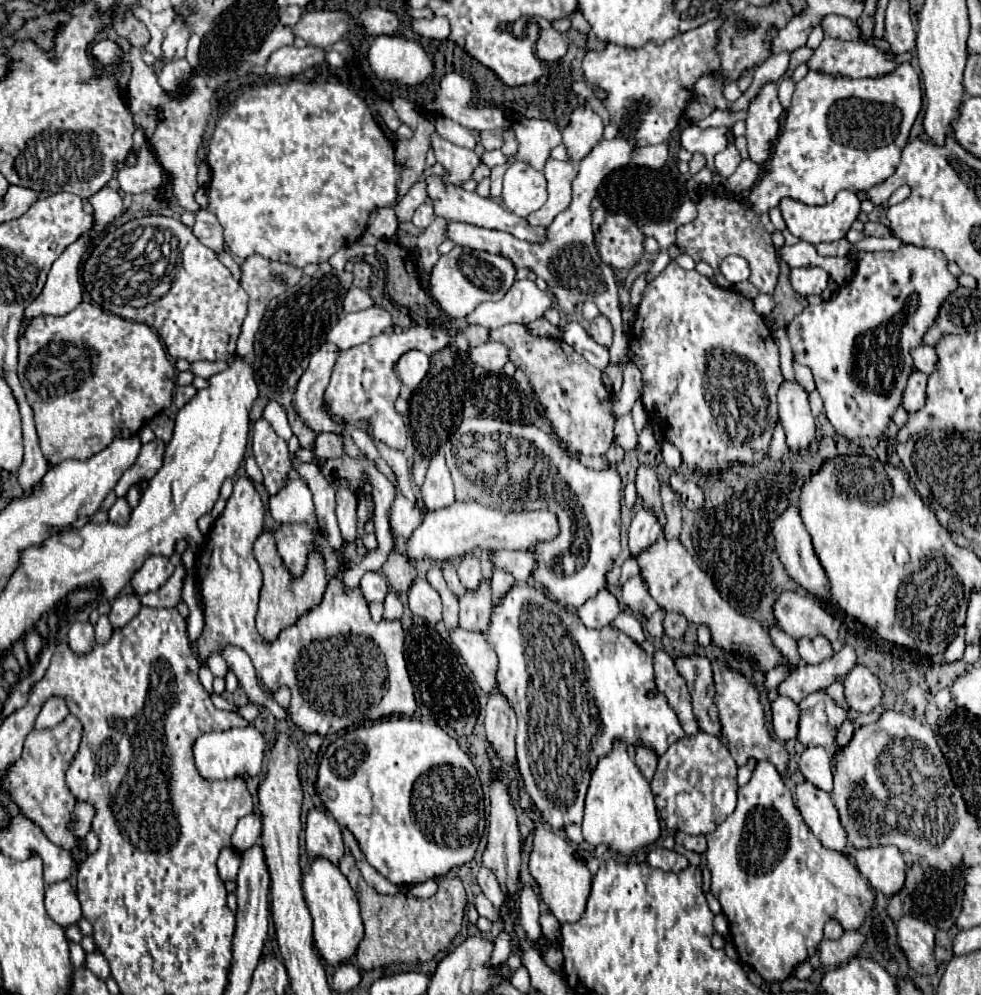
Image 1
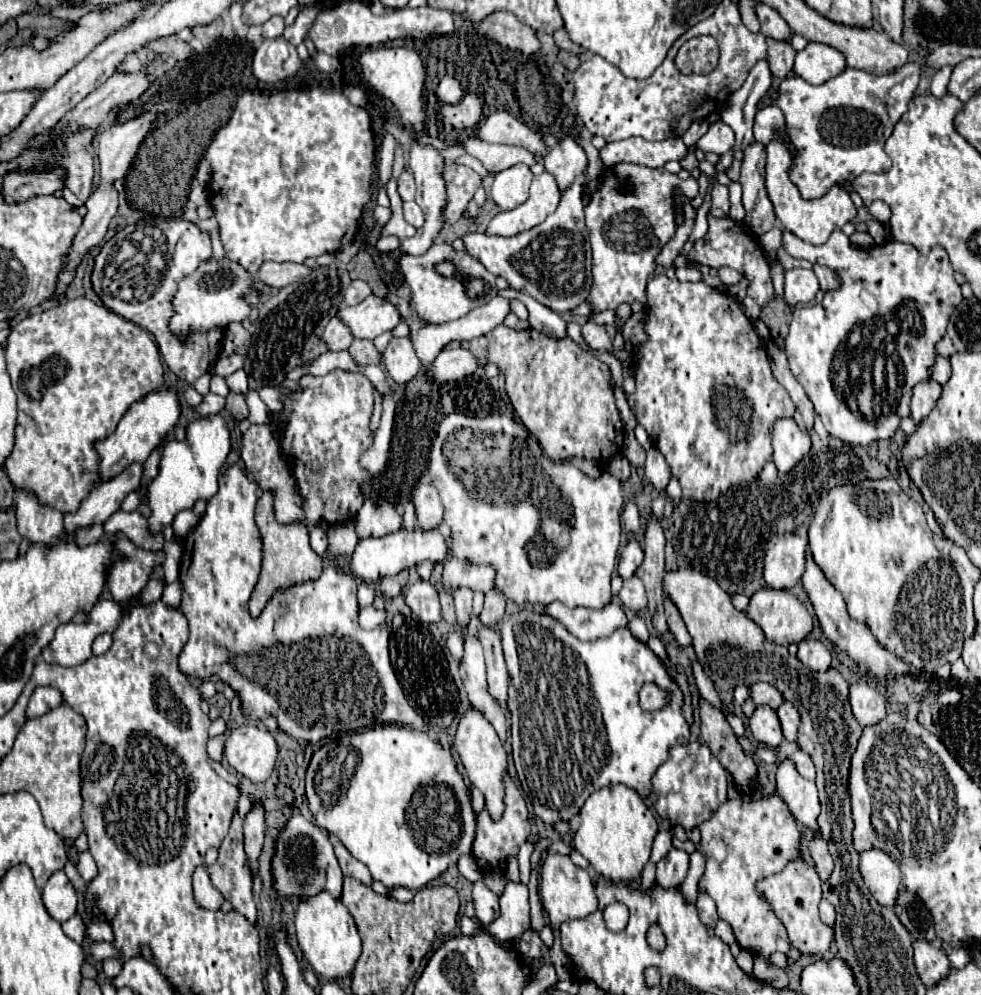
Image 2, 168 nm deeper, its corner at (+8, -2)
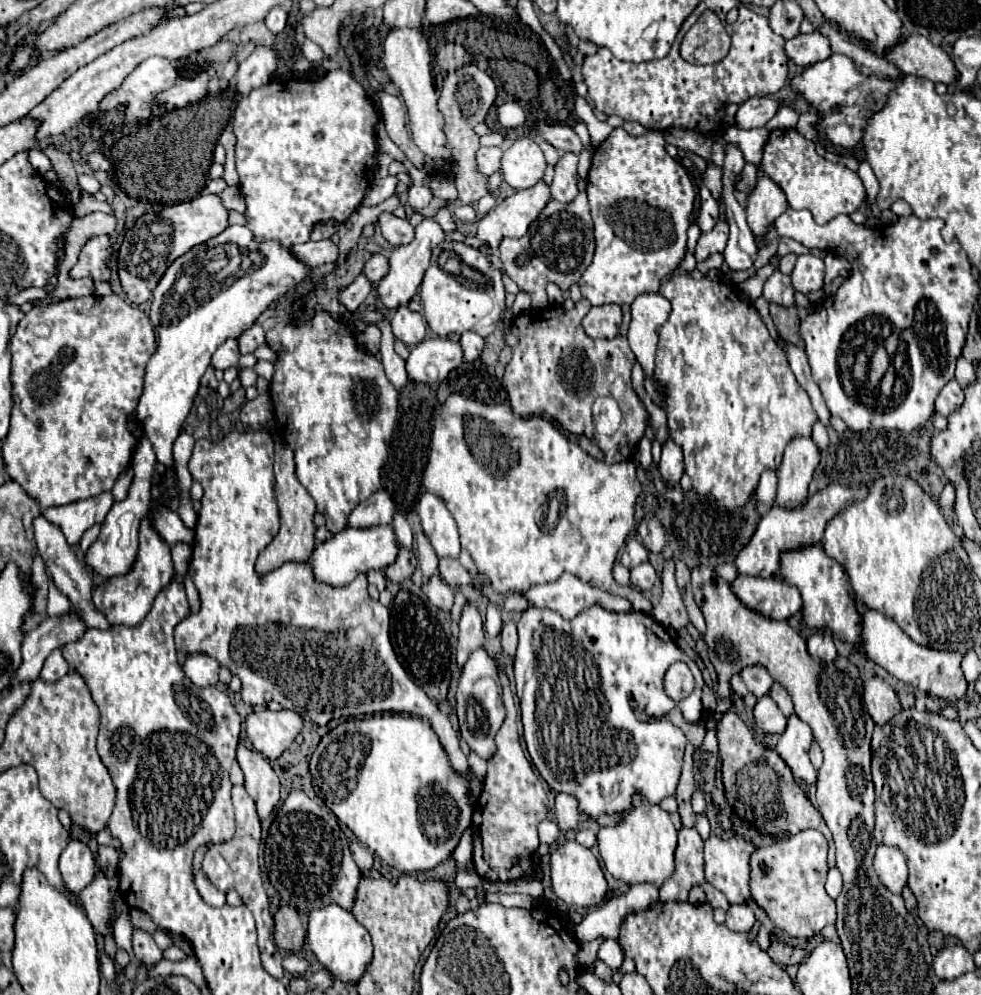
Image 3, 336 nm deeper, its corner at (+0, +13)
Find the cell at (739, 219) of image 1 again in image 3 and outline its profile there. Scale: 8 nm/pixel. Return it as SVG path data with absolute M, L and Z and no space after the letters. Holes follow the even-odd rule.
M779 269L767 279L765 289L763 289L763 297L771 303L777 305L795 305L795 291L791 285L791 277L783 275Z

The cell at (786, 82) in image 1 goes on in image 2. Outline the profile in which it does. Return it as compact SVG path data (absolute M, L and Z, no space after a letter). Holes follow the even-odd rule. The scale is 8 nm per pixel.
M775 136L767 144L767 194L769 194L769 200L773 202L775 216L783 224L783 228L793 232L797 238L815 246L825 244L835 228L843 228L847 222L851 222L857 216L857 208L853 206L853 200L841 186L833 186L829 194L817 200L799 198L797 188L791 184L787 176L789 166L791 166L791 154L785 148L785 144L779 140L779 136Z

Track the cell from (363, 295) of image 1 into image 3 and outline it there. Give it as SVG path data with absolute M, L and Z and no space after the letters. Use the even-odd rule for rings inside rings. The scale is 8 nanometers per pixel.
M375 253L363 267L363 273L369 277L371 283L377 283L381 281L385 275L387 275L387 265L389 265L389 259L381 253Z

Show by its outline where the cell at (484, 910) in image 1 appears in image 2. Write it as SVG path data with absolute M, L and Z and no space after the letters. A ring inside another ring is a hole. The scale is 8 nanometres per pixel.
M483 880L473 884L473 906L475 906L475 916L489 926L491 922L495 922L499 918L499 898L487 890L487 886L483 884Z

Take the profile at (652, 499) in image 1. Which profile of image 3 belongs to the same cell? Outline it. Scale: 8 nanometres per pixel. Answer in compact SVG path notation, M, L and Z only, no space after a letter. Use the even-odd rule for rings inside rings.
M667 561L663 569L663 595L661 595L661 609L653 609L653 617L673 629L683 629L689 625L689 617L681 599L681 593L675 583L675 563Z

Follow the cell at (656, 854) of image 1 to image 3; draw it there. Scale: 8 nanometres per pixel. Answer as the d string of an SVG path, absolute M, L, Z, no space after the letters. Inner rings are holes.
M681 829L679 831L679 845L675 851L675 873L665 881L659 891L659 901L687 901L691 887L699 885L711 907L721 907L727 911L729 903L725 895L707 883L703 873L703 839L699 837L697 829Z

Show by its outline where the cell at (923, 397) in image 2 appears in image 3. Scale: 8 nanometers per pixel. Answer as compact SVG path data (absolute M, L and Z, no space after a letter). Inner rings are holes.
M953 379L953 381L949 381L949 383L941 389L941 393L939 393L937 401L935 401L935 411L937 411L939 415L943 415L943 417L949 417L955 409L959 409L959 405L963 405L963 389L961 389L959 383Z

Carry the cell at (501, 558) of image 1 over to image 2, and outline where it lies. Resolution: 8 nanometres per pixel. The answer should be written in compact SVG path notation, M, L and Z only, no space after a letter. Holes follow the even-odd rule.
M445 560L443 582L451 588L469 586L471 590L489 592L495 584L495 568L489 564L467 564L467 560Z

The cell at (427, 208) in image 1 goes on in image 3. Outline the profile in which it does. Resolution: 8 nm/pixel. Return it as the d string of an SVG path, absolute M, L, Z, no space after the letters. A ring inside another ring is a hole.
M409 187L409 203L411 203L411 207L415 211L427 207L431 199L433 199L433 195L431 195L429 189L425 189L425 187Z

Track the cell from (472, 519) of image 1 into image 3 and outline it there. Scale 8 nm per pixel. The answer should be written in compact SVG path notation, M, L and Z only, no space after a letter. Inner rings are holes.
M389 525L369 527L369 529L353 529L345 527L339 533L333 533L327 541L315 545L309 557L309 567L319 583L327 583L331 587L343 587L351 583L357 573L367 573L371 569L385 569L397 557L399 541Z

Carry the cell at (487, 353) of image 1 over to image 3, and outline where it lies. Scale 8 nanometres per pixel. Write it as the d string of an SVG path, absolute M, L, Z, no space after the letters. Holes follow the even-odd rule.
M425 339L415 345L407 357L407 375L415 383L429 383L431 373L435 373L433 381L447 379L449 371L457 369L463 363L463 351L457 341L449 339Z

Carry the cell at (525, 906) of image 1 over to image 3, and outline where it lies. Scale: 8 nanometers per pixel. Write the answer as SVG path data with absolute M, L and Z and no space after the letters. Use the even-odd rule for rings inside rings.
M543 821L539 825L539 839L541 843L555 843L561 837L561 829L555 821Z

